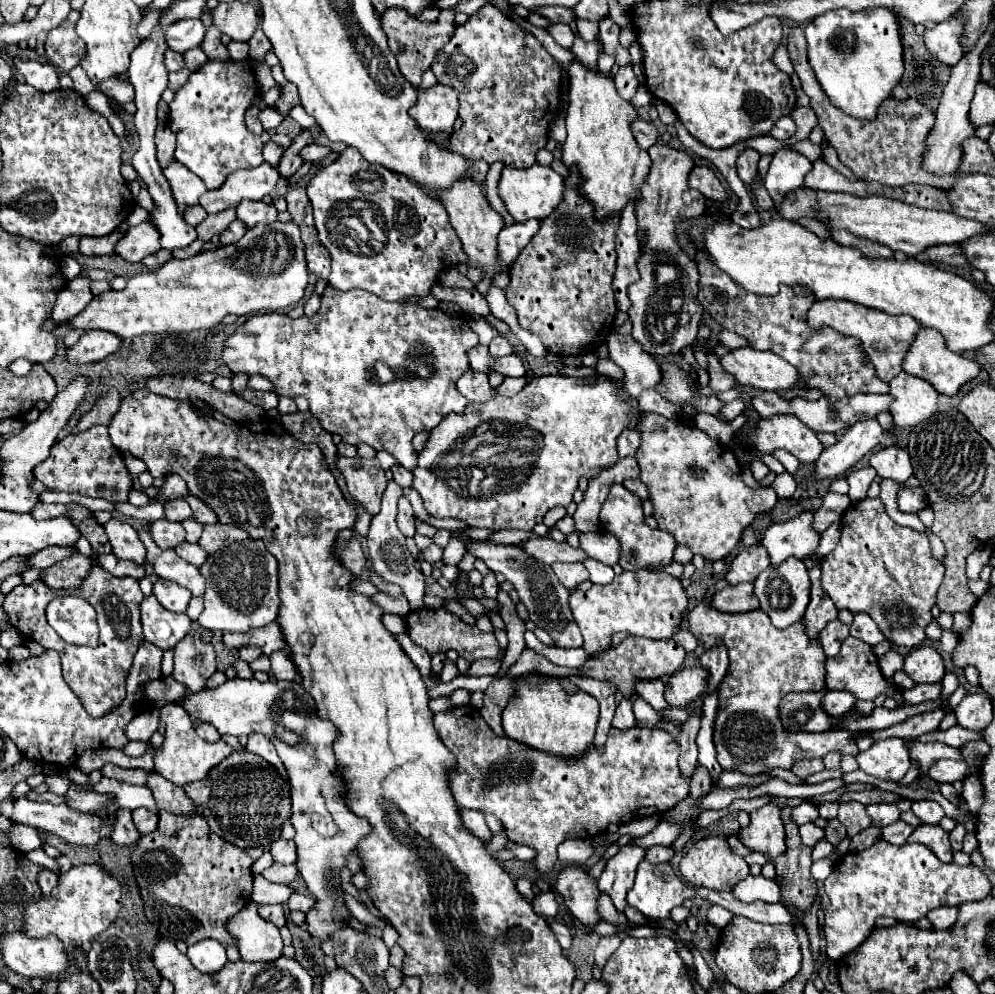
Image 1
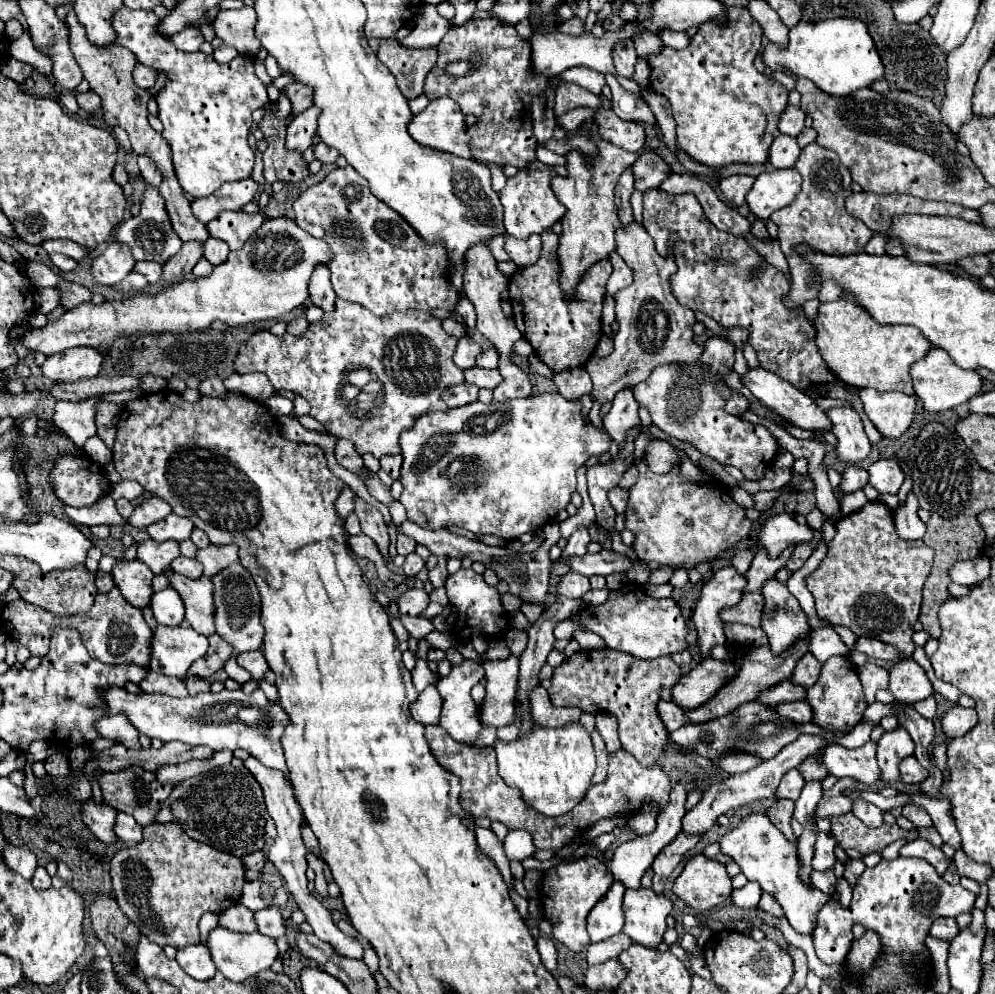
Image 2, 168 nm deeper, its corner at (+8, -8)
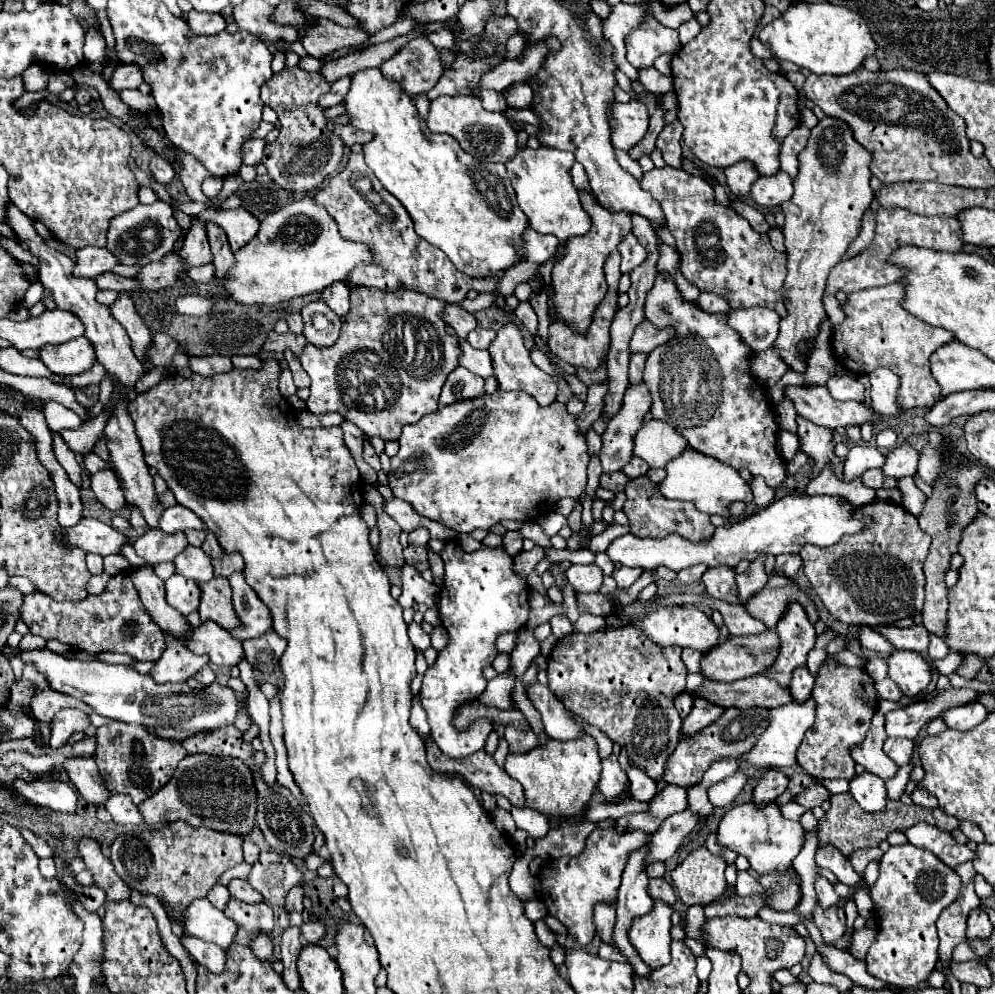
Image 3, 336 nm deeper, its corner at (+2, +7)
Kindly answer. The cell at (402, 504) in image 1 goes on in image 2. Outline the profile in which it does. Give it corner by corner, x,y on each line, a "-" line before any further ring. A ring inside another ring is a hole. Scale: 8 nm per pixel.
398,535
398,539
396,539
396,549
398,549
398,555
410,555
410,553
414,553
414,547
416,547
416,543
412,543
412,539
408,539
408,537
404,537
404,535

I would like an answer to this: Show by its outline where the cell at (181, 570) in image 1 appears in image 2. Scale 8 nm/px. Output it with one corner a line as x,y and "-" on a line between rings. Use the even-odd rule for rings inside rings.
166,571
170,577
172,587
180,593
184,605
186,605
186,621
192,629
196,629
202,635
216,633
214,627
214,585
208,577
202,579
184,579
182,575
176,575
172,571

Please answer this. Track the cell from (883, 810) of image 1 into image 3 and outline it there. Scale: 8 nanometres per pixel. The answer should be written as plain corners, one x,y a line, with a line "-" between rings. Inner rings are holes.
864,772
850,780
850,794
866,812
880,812
886,806
884,780
870,772

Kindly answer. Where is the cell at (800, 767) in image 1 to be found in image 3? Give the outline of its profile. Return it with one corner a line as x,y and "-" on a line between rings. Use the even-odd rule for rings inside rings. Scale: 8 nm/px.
768,770
756,784
754,788
754,804
766,804
766,802
774,802
788,786
788,776
784,772
778,770

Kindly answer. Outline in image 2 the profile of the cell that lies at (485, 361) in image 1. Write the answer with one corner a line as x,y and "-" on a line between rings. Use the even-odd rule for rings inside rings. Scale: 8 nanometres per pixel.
468,335
462,337
456,345
456,351
454,351
454,363
460,367
460,369
468,369
468,367
474,367
474,359
476,355
480,353
480,345
476,345

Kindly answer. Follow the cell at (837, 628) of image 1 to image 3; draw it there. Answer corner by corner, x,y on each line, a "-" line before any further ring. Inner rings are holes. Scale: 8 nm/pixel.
802,666
802,668
794,670
792,682
790,682
790,692
792,692
796,702
808,700
810,692
812,692
812,686
814,686
814,676
810,674
808,666

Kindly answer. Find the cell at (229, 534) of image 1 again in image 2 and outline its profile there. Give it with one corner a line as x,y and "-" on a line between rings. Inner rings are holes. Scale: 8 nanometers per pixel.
228,545
228,547
206,547
200,549
196,553
196,559
204,565
204,575
206,577
214,577
216,573
220,573
220,569
226,569
228,565
232,565
234,561
238,561
239,548
236,545

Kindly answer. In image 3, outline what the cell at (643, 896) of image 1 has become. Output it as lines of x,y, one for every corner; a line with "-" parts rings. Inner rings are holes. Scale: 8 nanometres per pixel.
654,900
654,908
646,916
638,916
630,928
630,942
638,950
640,958
650,968
660,968
670,962
670,916
674,908

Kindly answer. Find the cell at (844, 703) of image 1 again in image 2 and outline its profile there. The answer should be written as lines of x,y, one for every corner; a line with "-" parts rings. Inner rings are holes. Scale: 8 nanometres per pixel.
788,701
780,705
770,705
770,709
780,717
792,719
796,723
808,723
812,719
812,709
808,707
806,701

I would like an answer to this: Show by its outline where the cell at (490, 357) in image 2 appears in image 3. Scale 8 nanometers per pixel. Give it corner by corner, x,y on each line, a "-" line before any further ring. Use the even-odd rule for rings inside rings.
476,328
476,330
472,330
472,332
468,334
468,342
470,342
474,348
488,348
488,346
492,344
494,336
496,336
496,332
492,332
492,330

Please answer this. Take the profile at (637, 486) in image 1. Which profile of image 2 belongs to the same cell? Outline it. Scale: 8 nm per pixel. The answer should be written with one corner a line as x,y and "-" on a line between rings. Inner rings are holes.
614,487
610,493
608,493
608,499
610,499
610,505
614,507
614,511
618,515
622,515
626,511
626,501
628,501
628,491
624,491
622,487

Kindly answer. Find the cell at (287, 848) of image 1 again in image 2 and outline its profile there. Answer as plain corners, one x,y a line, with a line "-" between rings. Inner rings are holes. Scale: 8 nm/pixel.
256,851
244,857
244,867
250,871
262,871
264,863
266,863
266,855
262,851

